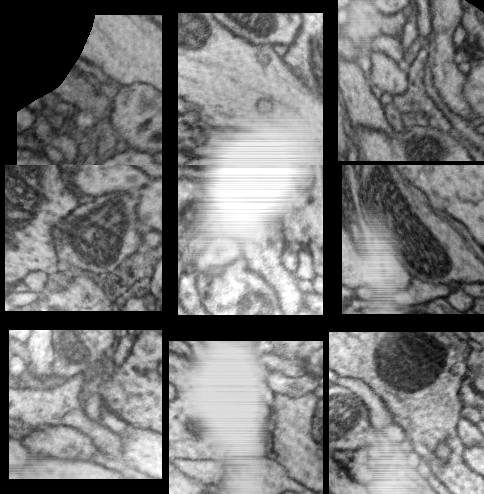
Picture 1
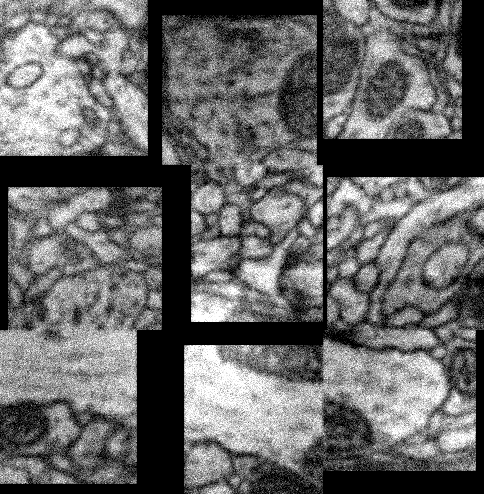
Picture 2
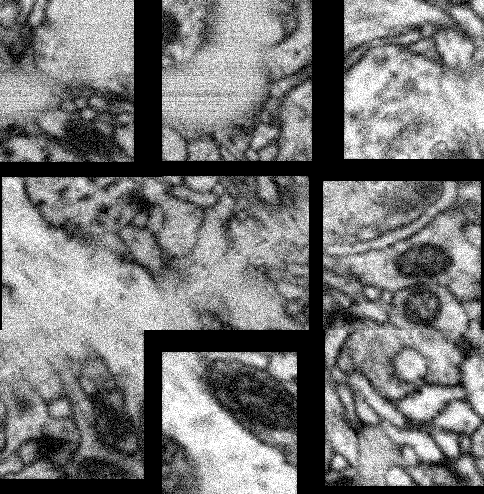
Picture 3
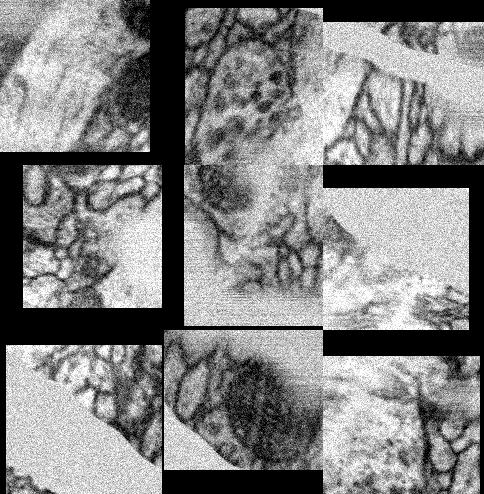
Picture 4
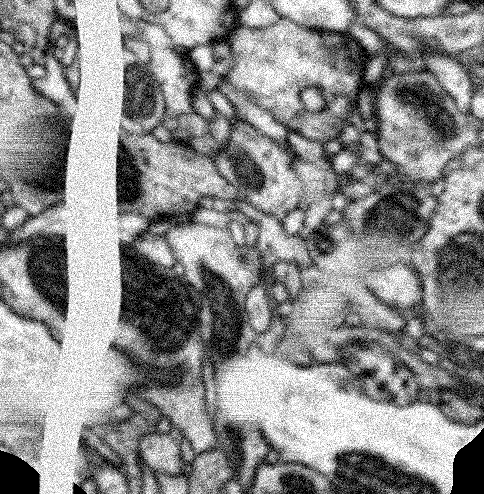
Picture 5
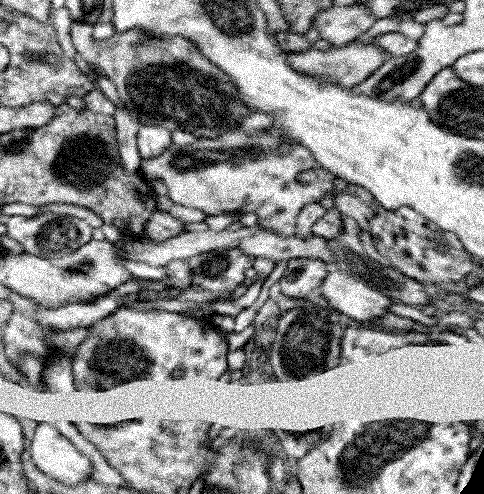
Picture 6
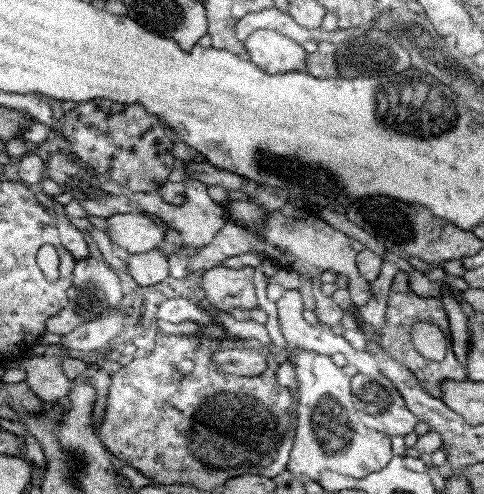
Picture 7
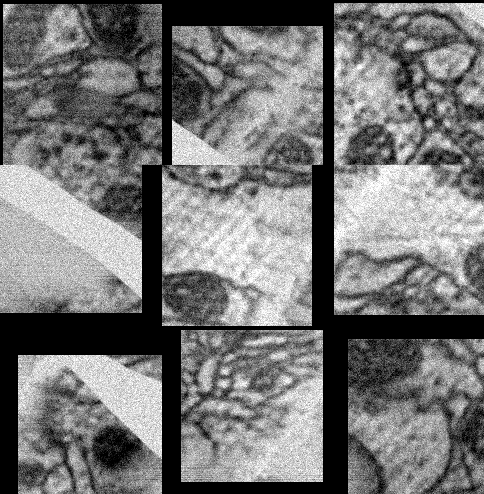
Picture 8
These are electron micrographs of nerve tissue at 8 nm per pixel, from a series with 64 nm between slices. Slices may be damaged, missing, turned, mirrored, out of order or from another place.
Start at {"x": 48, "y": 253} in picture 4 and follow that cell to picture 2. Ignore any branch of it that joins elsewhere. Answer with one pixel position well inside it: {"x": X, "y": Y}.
{"x": 355, "y": 306}

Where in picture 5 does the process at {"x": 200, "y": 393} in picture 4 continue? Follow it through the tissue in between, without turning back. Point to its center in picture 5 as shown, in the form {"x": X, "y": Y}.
{"x": 429, "y": 1}

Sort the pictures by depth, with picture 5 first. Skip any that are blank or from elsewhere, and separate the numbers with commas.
5, 1, 6, 8, 3, 7, 2, 4

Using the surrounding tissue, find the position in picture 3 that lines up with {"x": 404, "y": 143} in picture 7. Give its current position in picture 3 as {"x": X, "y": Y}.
{"x": 196, "y": 453}

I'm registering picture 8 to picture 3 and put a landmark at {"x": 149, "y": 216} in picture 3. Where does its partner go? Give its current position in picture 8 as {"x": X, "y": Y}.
{"x": 137, "y": 137}

